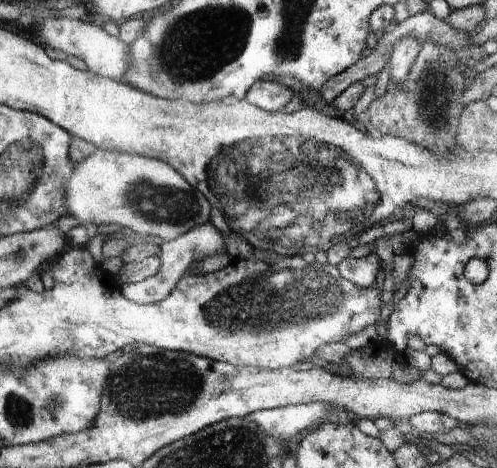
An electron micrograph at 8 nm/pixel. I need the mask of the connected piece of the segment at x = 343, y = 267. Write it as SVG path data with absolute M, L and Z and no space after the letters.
M374 252L360 259L344 258L336 267L340 276L358 287L375 286L375 275L379 262Z

